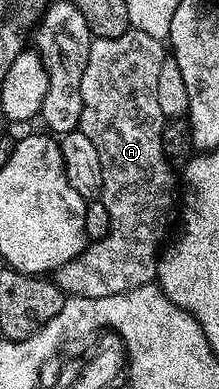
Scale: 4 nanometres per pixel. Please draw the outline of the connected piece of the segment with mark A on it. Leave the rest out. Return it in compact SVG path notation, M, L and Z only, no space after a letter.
M129 29L121 37L92 38L89 61L81 77L81 121L79 130L93 141L101 157L102 203L109 209L111 228L104 239L88 242L76 259L54 272L54 282L68 296L113 297L152 282L159 270L161 246L159 242L167 231L167 218L171 215L171 202L177 199L177 175L165 161L161 149L161 133L165 116L157 105L157 76L165 58L164 44L149 37L149 33Z

